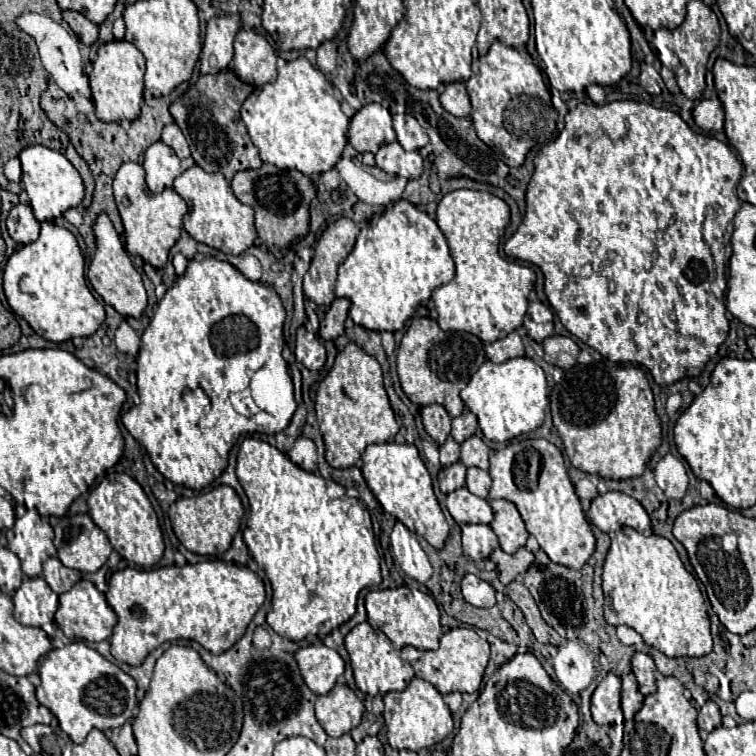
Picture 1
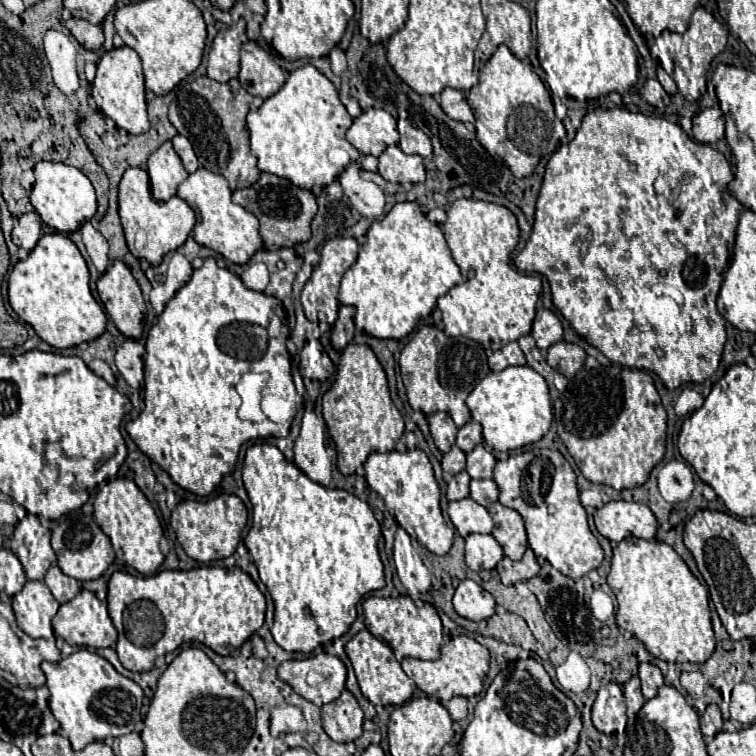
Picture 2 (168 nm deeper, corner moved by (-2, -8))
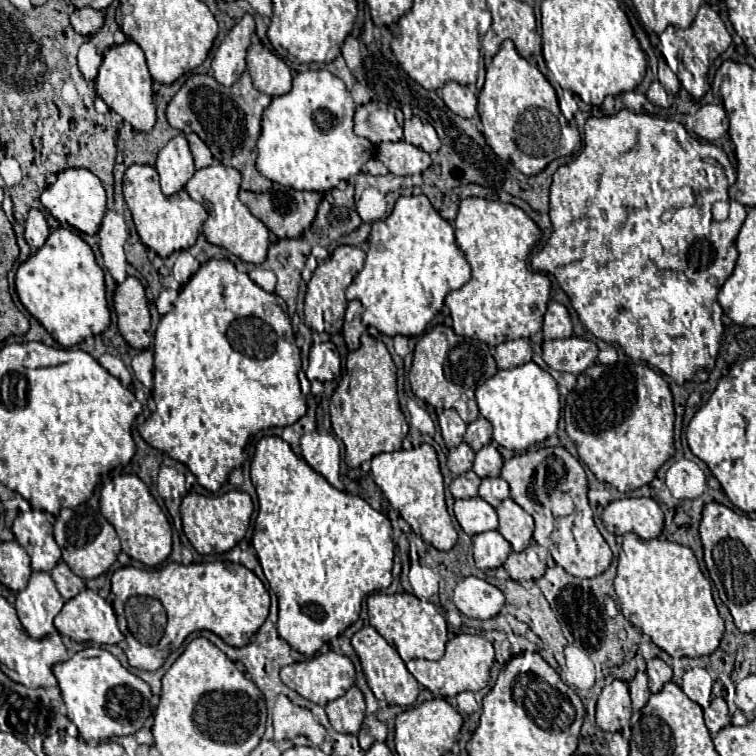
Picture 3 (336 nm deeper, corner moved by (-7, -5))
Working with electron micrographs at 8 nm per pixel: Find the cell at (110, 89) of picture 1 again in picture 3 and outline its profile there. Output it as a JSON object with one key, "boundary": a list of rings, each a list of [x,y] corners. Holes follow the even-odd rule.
{"boundary":[[[126,40],[124,44],[112,46],[102,60],[100,72],[96,76],[96,92],[108,104],[110,110],[120,114],[126,122],[132,124],[138,132],[150,132],[156,122],[156,106],[154,106],[154,92],[152,92],[152,78],[146,66],[146,58],[142,48]]]}

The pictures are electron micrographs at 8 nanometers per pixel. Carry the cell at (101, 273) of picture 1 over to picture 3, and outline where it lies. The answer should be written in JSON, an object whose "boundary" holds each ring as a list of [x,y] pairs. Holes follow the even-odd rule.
{"boundary":[[[126,276],[126,280],[116,286],[114,310],[124,340],[136,350],[148,348],[152,342],[150,310],[144,286],[140,284],[138,278]]]}

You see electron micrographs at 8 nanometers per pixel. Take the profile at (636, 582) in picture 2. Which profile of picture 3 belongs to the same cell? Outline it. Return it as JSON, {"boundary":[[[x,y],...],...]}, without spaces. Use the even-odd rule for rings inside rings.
{"boundary":[[[630,532],[624,536],[614,580],[622,614],[672,658],[708,656],[724,634],[724,620],[712,600],[712,586],[698,568],[690,548],[668,540],[644,540]]]}

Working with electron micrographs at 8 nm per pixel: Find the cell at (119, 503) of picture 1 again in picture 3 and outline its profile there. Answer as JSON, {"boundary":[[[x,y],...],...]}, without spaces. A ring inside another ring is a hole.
{"boundary":[[[136,474],[116,476],[110,484],[106,484],[102,488],[100,512],[118,532],[120,542],[122,542],[122,552],[126,552],[130,558],[134,558],[146,566],[158,566],[168,558],[168,554],[172,550],[170,522],[164,516],[158,502],[154,500],[154,496],[150,494],[148,486]]]}

